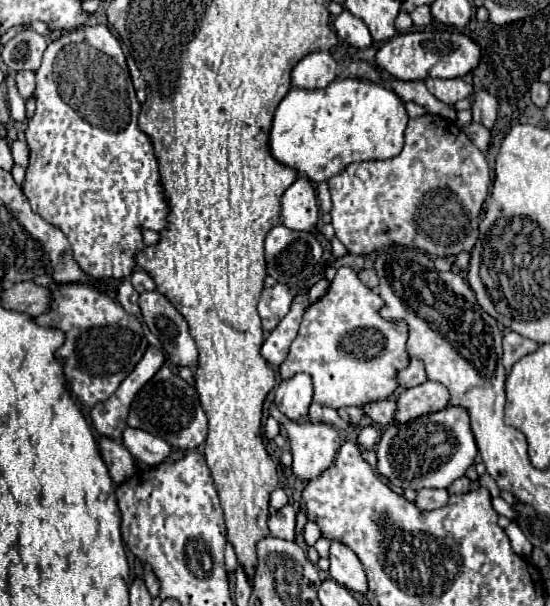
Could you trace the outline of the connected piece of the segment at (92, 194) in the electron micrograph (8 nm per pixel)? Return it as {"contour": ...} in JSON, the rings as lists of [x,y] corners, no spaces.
{"contour":[[[103,24],[79,26],[71,32],[63,32],[47,46],[41,68],[35,76],[37,110],[33,118],[29,118],[25,130],[29,166],[21,190],[35,214],[63,230],[71,244],[75,262],[91,280],[125,280],[137,266],[135,256],[145,250],[143,230],[163,232],[169,226],[169,198],[161,182],[153,140],[141,132],[137,124],[141,106],[135,88],[131,86],[121,44]]]}

